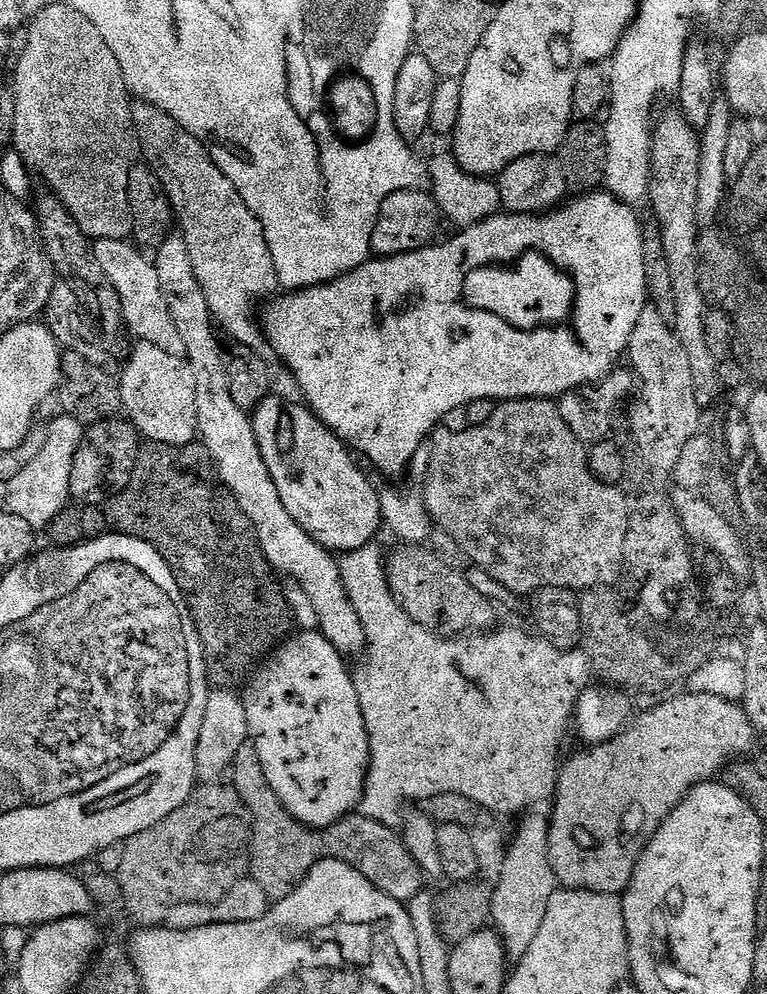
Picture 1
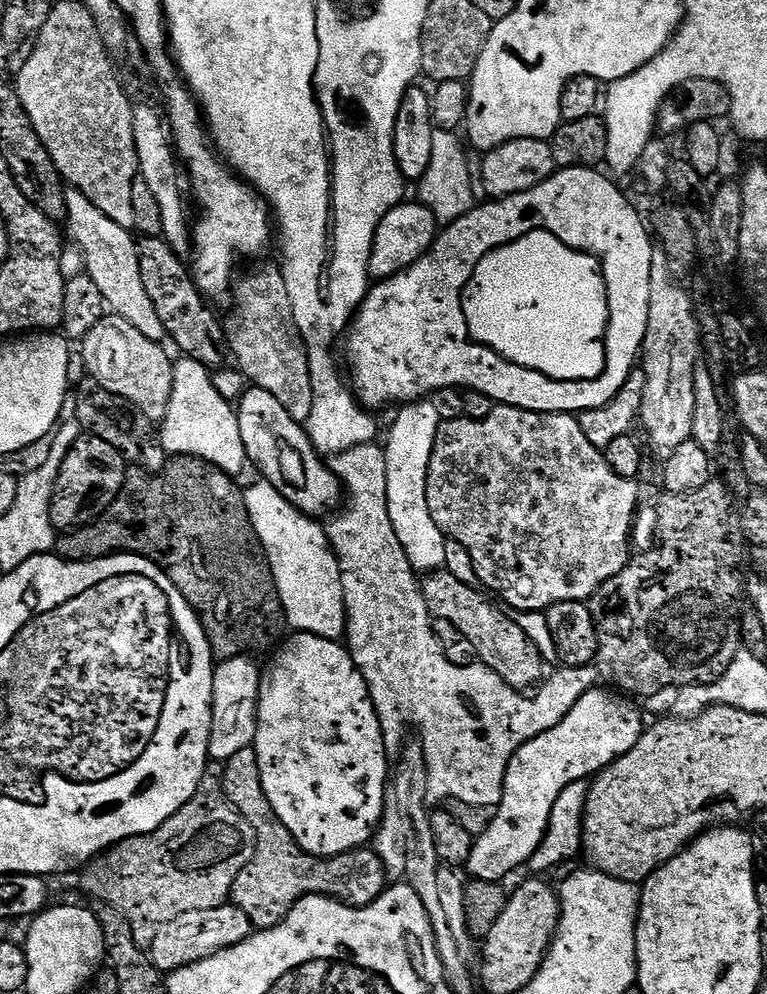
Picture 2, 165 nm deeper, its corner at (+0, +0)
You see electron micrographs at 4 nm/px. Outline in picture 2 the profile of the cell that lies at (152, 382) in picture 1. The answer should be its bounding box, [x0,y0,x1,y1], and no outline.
[82,314,174,422]

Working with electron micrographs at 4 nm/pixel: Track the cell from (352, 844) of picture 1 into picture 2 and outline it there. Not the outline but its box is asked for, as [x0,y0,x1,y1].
[222,747,386,929]

